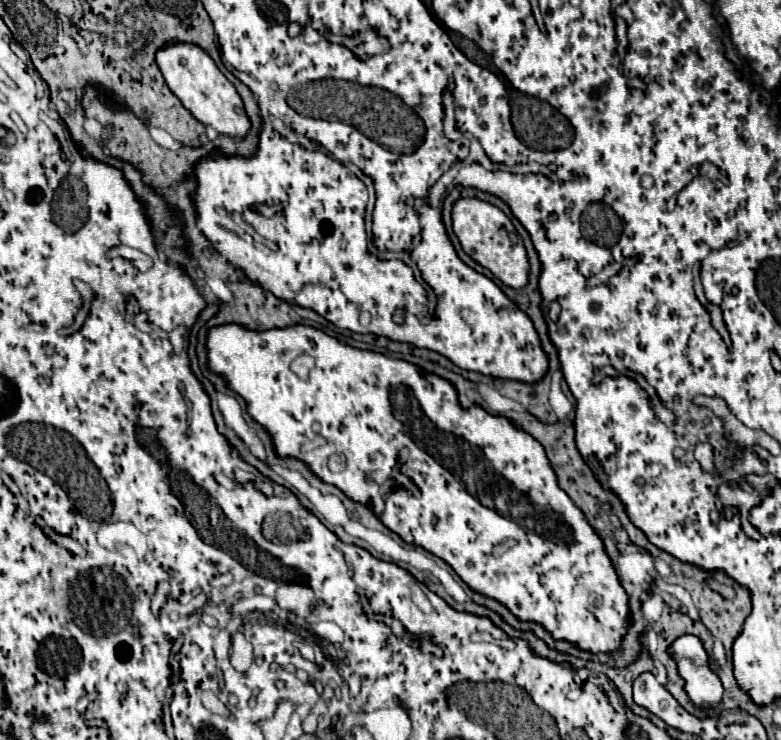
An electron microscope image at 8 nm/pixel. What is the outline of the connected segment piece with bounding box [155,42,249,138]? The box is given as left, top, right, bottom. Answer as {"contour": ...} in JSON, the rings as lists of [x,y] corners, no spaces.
{"contour":[[[167,42],[157,50],[155,60],[171,92],[201,124],[213,126],[217,132],[235,138],[243,138],[247,134],[249,120],[243,112],[243,102],[239,100],[235,86],[221,74],[217,64],[203,48],[189,42]]]}

